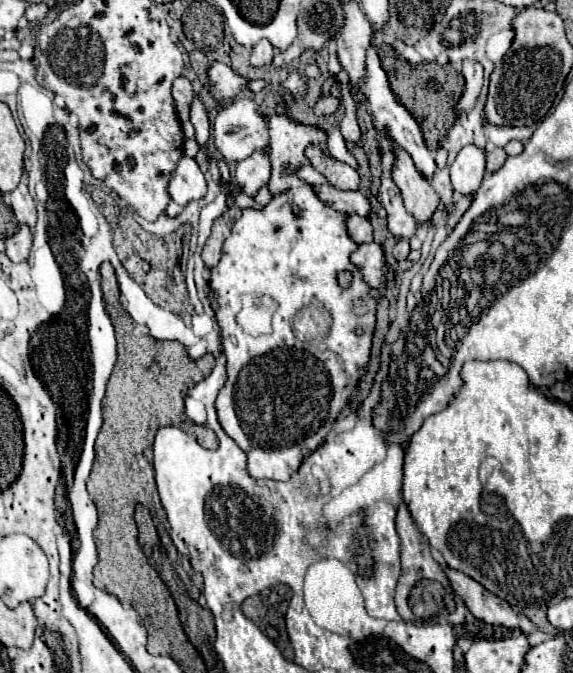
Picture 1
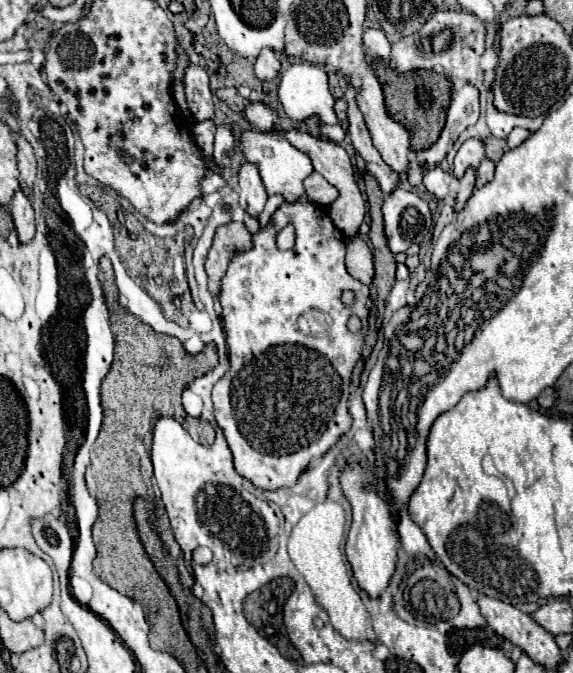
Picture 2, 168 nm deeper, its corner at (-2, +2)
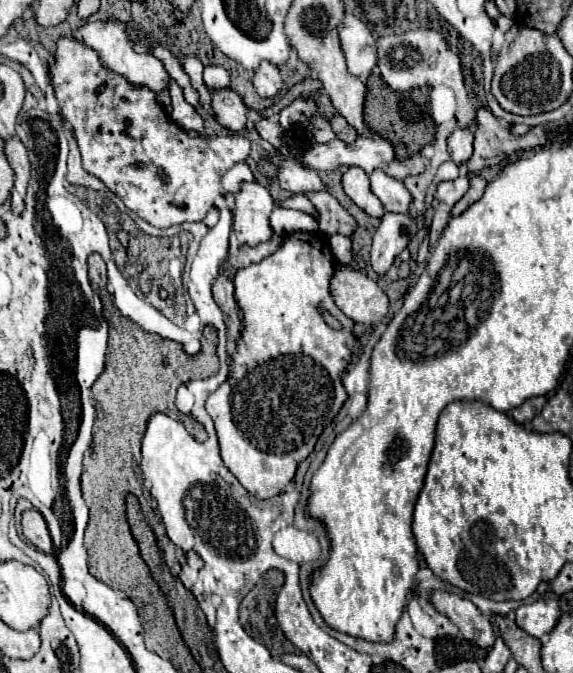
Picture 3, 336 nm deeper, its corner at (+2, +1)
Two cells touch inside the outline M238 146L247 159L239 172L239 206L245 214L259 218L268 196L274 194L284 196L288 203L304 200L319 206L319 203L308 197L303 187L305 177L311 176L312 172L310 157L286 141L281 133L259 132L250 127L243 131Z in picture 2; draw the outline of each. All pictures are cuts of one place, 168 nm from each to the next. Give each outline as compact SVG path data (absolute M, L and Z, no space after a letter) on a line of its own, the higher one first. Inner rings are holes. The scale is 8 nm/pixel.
M250 127L243 131L238 146L242 148L247 162L254 163L258 167L262 183L269 195L280 194L288 203L304 200L319 206L319 203L308 197L303 187L305 177L311 176L312 172L310 157L286 141L281 133L259 132Z
M246 162L239 172L239 206L245 214L259 218L268 200L269 193L262 183L258 167Z

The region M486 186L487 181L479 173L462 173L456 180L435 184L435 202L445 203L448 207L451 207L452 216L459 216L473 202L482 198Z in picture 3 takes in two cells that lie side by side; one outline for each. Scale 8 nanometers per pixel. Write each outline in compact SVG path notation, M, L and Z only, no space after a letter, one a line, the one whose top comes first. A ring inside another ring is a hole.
M462 173L456 180L442 181L434 186L435 202L445 203L453 207L469 188L469 174Z
M479 173L469 174L469 188L464 193L464 196L451 207L452 216L459 216L467 210L473 202L476 202L484 195L484 190L487 186L487 181L479 175Z

